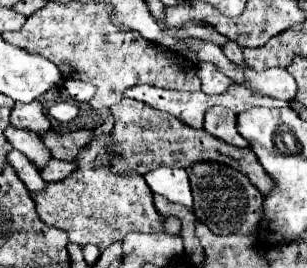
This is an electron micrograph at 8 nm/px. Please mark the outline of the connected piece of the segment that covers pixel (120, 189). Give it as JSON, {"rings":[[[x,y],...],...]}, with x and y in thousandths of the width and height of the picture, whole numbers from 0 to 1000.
{"rings":[[[355,500],[322,507],[309,530],[296,530],[283,545],[283,560],[270,552],[244,597],[251,634],[238,642],[238,657],[225,657],[199,679],[160,687],[153,709],[107,724],[127,813],[153,843],[179,843],[179,851],[212,858],[225,873],[231,903],[264,910],[264,918],[309,910],[322,933],[342,933],[368,903],[394,903],[407,888],[407,873],[420,873],[420,866],[537,866],[531,858],[531,806],[498,769],[498,716],[479,694],[479,679],[446,649],[414,649],[414,657],[362,649],[362,634],[355,634],[362,590],[368,590],[368,552],[362,552]]]}

